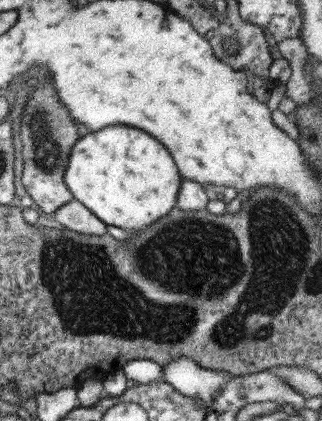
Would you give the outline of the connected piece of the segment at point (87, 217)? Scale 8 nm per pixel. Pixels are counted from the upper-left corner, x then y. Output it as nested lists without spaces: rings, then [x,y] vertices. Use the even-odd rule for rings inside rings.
[[[78,199],[65,204],[54,213],[55,220],[64,228],[91,236],[108,234],[106,225],[94,212],[88,210]]]

